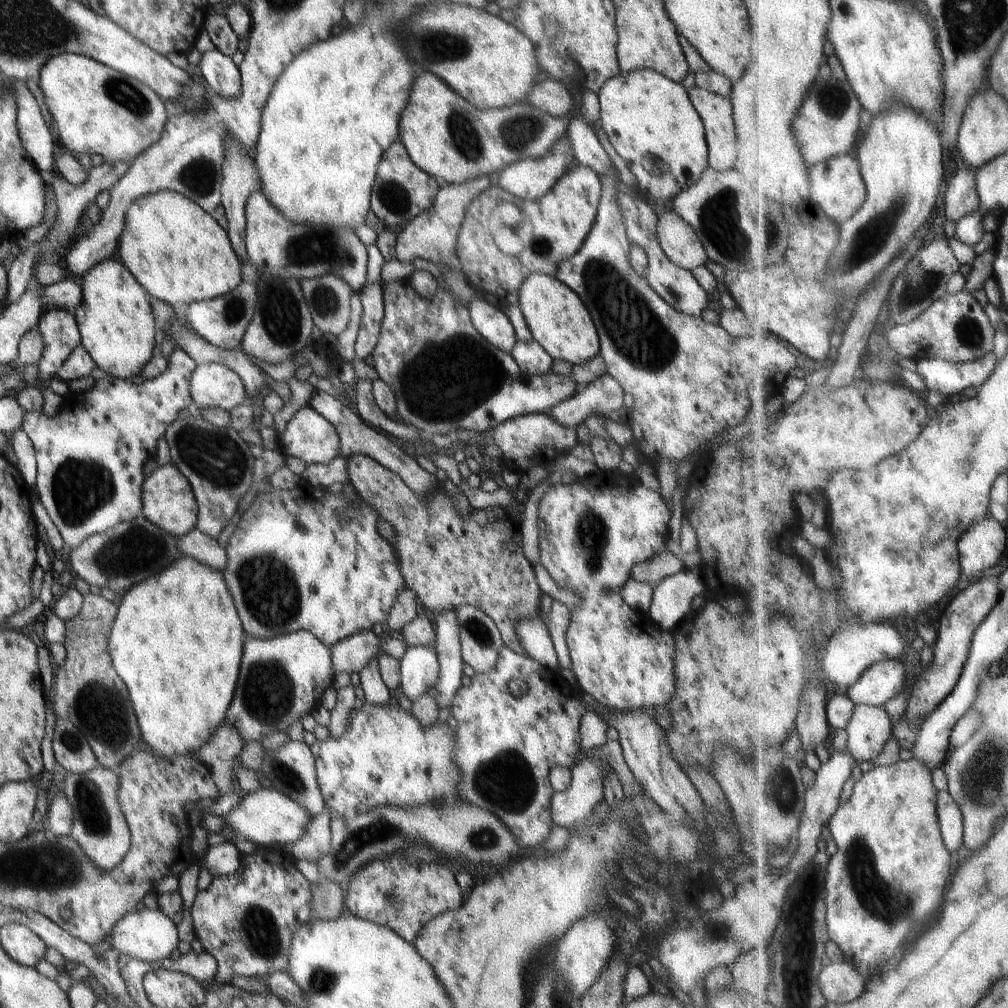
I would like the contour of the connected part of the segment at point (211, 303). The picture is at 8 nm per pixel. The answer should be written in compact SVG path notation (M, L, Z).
M242 280L233 291L224 296L195 302L182 307L182 309L196 334L200 335L207 343L231 351L241 346L246 327L254 316L258 295L255 281Z

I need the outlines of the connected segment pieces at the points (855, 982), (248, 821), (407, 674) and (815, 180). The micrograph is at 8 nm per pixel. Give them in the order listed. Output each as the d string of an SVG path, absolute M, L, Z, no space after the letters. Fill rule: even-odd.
M827 962L821 972L821 987L830 1003L842 1005L864 996L867 979L852 962Z
M260 788L254 792L244 793L240 805L223 816L225 818L225 830L221 833L229 842L232 834L251 840L258 847L273 845L286 847L291 842L300 840L306 832L306 826L310 824L313 816L305 811L296 801L278 792L276 789Z
M418 645L408 647L400 661L400 694L404 693L413 703L420 695L427 692L428 688L434 687L439 679L439 658L436 656L432 645Z
M838 155L828 162L812 167L811 199L818 203L838 224L853 219L867 203L869 190L864 180L859 159L854 156Z

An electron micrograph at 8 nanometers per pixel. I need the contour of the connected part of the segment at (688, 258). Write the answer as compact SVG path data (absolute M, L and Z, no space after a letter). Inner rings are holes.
M674 210L659 215L657 239L666 258L687 271L704 266L709 259L693 228Z

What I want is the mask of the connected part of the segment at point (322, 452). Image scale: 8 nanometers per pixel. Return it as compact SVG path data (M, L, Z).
M302 407L289 421L284 432L279 433L280 452L284 456L296 456L307 465L321 465L330 467L339 459L340 441L334 427L314 409Z

